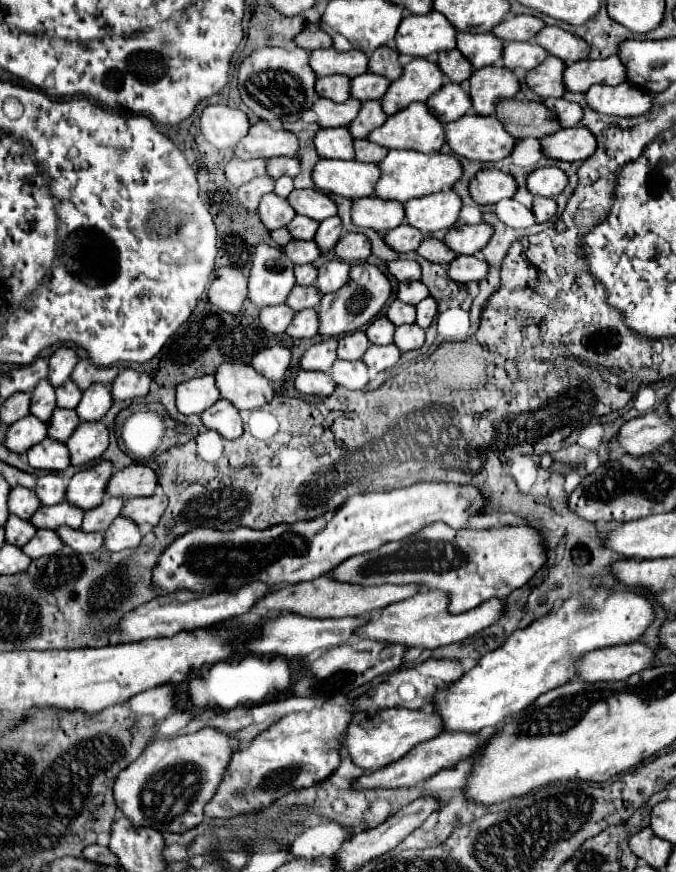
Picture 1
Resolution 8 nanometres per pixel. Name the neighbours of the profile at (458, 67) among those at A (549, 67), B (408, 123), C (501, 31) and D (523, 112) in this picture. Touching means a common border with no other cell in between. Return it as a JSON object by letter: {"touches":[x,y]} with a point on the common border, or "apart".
{"A":"apart","B":"apart","C":"apart","D":"apart"}

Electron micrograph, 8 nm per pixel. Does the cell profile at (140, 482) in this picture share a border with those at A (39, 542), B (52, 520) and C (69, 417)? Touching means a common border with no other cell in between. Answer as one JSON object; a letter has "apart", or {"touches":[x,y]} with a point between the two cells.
{"A":"apart","B":"apart","C":"apart"}

